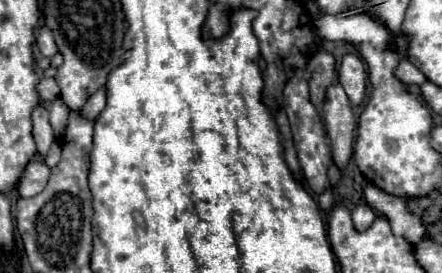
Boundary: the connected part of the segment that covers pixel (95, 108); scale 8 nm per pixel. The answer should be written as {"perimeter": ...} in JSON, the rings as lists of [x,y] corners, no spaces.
{"perimeter":[[[99,89],[97,93],[93,93],[87,103],[81,107],[81,117],[87,117],[87,119],[95,119],[105,107],[105,89]]]}

